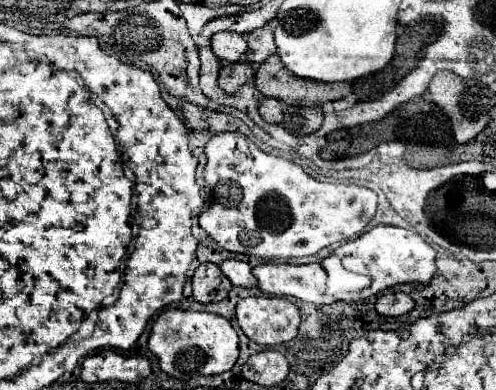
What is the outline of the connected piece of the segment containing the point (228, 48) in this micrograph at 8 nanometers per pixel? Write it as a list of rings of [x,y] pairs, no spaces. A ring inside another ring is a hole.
[[[219,32],[211,38],[211,50],[223,64],[239,62],[245,54],[245,46],[247,42],[243,40],[243,36],[233,32]]]

